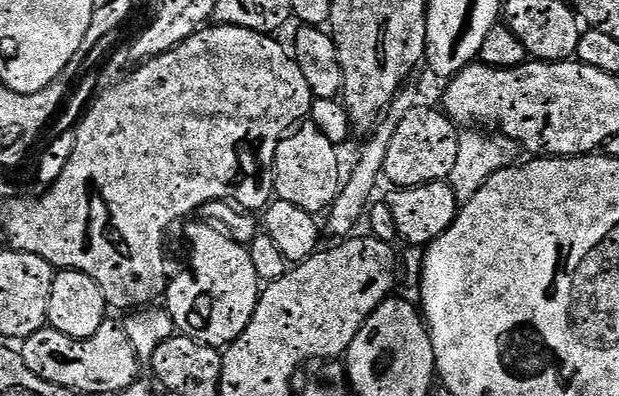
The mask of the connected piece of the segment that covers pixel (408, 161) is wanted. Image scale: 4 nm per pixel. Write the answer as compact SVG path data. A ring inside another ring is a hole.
M413 107L411 113L403 117L399 129L395 129L395 137L391 137L383 175L386 180L389 178L393 182L394 188L418 187L424 183L439 183L449 178L455 165L459 131L444 110L434 107Z

